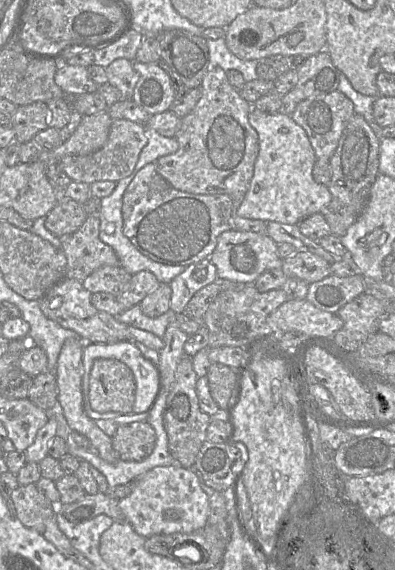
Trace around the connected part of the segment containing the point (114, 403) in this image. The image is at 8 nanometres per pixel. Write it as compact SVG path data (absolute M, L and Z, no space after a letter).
M96 359L89 376L89 403L99 413L131 414L136 380L131 369L117 359Z

